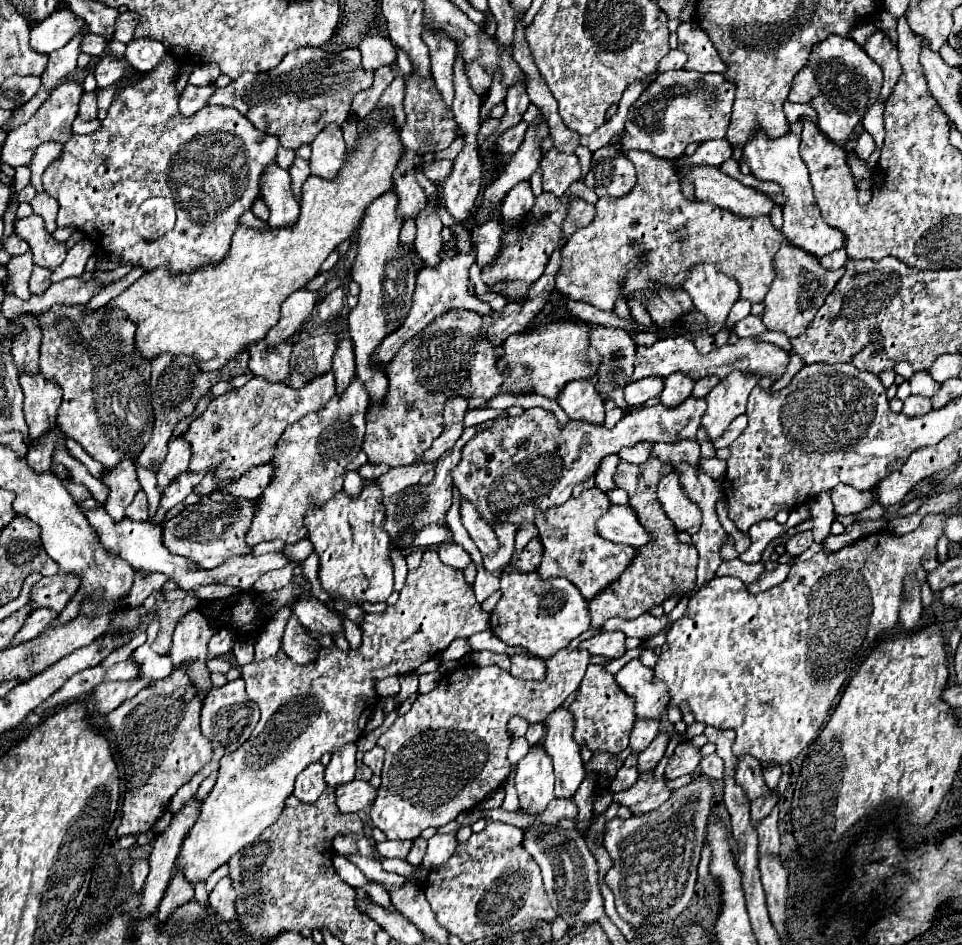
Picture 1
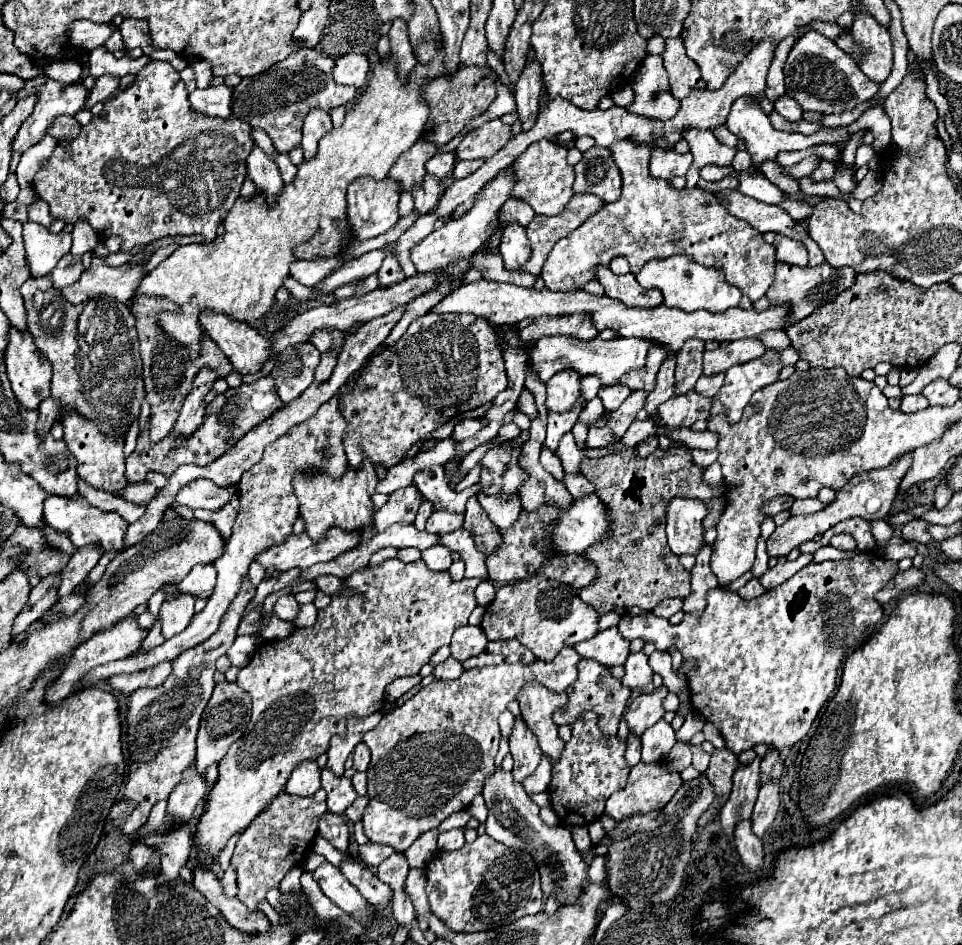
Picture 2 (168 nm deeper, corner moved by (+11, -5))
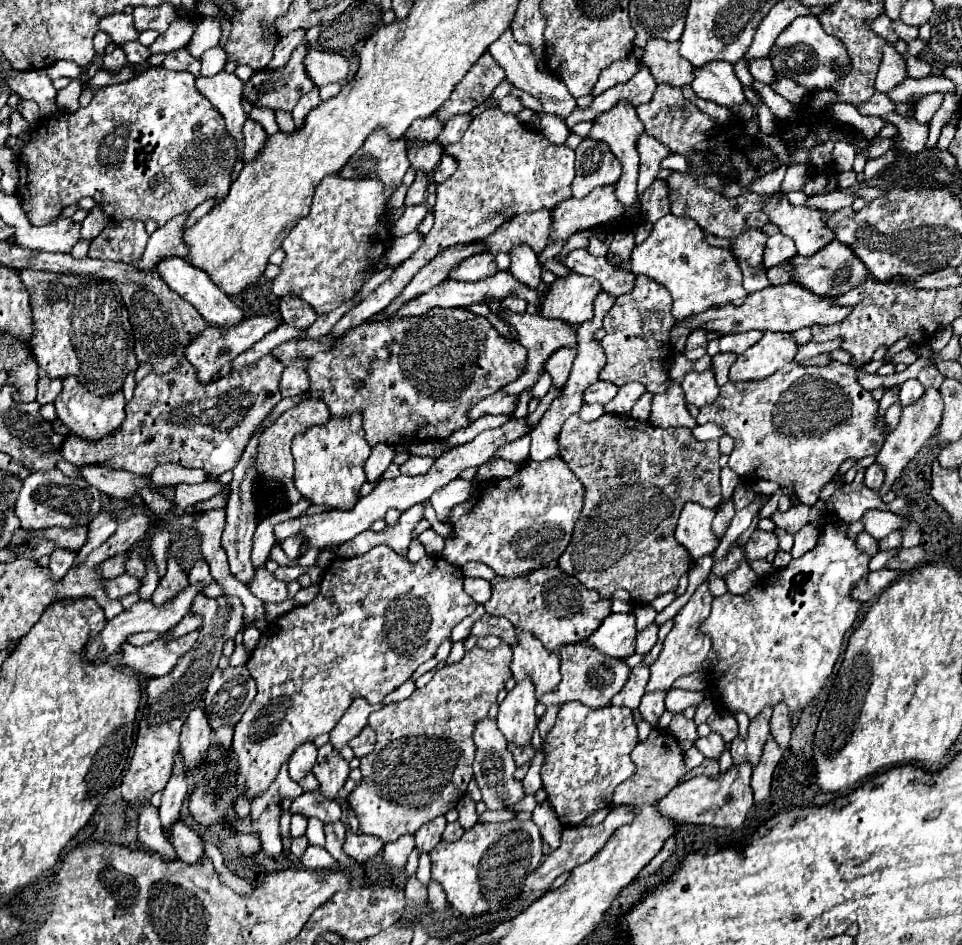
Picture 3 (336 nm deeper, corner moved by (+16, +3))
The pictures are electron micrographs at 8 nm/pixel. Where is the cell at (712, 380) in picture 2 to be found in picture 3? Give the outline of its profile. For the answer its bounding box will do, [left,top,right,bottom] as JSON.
[712,354,736,386]

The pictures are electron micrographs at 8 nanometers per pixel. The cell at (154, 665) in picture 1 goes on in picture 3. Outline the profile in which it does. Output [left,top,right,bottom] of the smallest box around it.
[150,530,170,578]

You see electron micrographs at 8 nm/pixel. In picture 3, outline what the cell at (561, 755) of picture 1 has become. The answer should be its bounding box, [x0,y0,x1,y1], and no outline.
[512,632,560,698]

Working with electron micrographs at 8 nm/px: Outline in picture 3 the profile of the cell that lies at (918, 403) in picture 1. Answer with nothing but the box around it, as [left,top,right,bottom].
[900,380,924,406]

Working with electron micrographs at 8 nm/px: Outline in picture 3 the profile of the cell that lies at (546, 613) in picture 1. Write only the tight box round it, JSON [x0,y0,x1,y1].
[484,568,610,650]

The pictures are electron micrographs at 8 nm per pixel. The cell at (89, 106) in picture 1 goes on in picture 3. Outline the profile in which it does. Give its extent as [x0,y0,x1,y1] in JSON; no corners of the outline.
[102,48,126,72]

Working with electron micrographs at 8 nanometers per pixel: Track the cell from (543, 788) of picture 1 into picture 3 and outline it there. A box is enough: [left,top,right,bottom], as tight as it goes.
[498,678,538,746]

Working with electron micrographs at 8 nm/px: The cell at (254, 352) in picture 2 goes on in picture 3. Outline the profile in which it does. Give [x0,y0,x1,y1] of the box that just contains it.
[158,258,244,328]

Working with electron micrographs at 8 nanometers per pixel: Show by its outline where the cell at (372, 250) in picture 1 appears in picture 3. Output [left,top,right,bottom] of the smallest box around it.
[340,130,410,196]

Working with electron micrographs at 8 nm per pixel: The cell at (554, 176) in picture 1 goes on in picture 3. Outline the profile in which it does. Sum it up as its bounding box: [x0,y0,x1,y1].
[328,106,574,336]

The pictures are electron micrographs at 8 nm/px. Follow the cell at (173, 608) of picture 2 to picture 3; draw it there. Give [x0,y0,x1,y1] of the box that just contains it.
[152,548,188,606]

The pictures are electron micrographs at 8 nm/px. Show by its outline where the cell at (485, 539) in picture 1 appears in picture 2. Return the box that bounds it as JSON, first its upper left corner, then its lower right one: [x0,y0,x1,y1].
[413,466,481,512]

